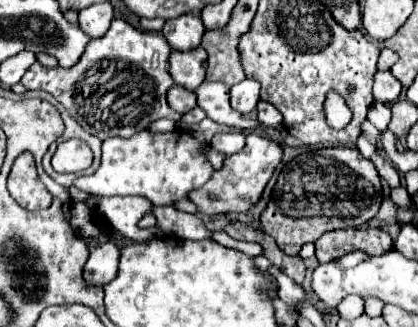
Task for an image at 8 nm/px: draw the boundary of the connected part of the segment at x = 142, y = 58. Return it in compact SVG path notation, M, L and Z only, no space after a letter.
M114 19L106 35L94 39L72 69L48 69L36 61L24 73L22 85L48 91L86 131L102 141L108 137L132 137L156 119L168 117L176 123L182 119L166 103L166 91L174 85L168 73L170 51L162 33L138 31L122 19Z

